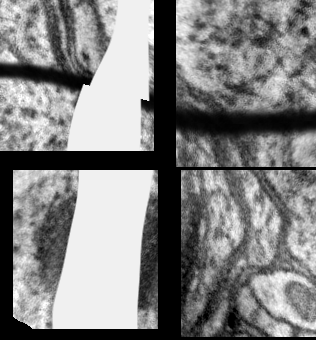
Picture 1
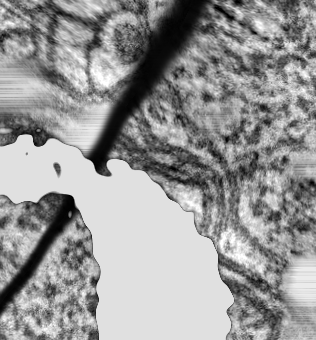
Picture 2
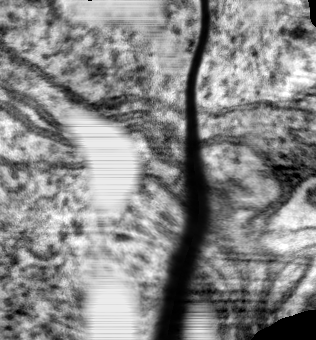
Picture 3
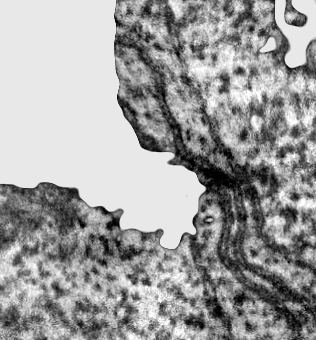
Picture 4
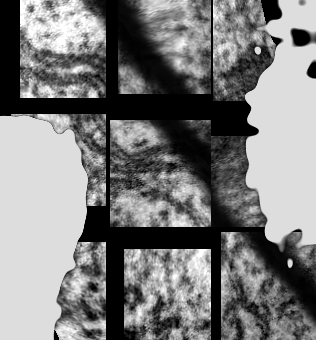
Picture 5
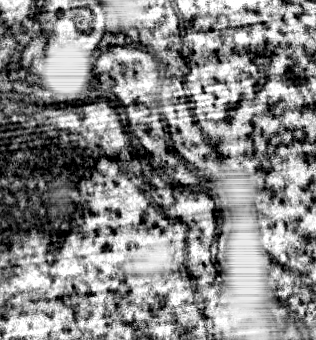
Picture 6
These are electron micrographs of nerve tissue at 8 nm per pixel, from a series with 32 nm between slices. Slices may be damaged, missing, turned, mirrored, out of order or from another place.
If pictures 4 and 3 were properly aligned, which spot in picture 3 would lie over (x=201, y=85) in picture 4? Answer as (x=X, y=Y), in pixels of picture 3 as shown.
(x=206, y=104)

